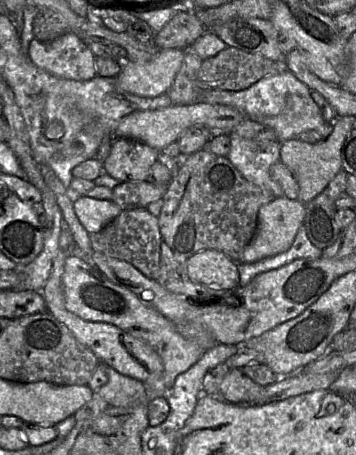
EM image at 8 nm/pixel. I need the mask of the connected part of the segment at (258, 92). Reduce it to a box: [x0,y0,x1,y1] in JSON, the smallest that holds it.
[200,71,333,141]

